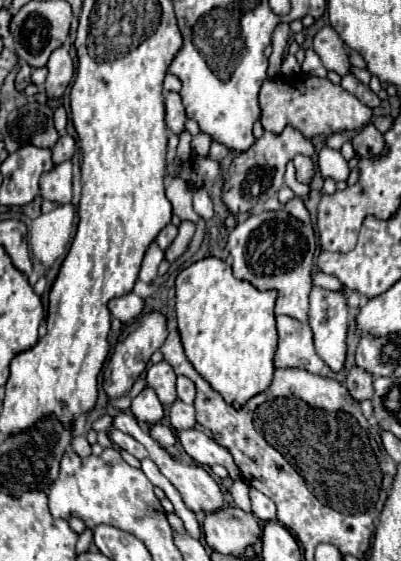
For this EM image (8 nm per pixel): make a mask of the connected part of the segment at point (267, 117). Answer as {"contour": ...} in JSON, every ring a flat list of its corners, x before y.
{"contour":[[294,75,294,77,276,77,266,79,260,89,260,109,262,109,262,125,266,131,282,133,286,125,302,131,306,139,316,135,330,135,340,131,358,131,362,129,370,117,372,109,366,107,352,93,344,91,340,85,330,83,328,79,312,77,312,75]]}

